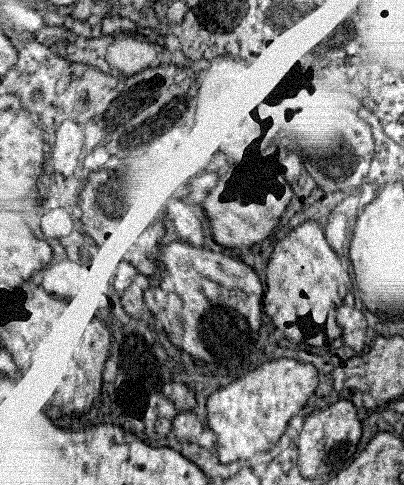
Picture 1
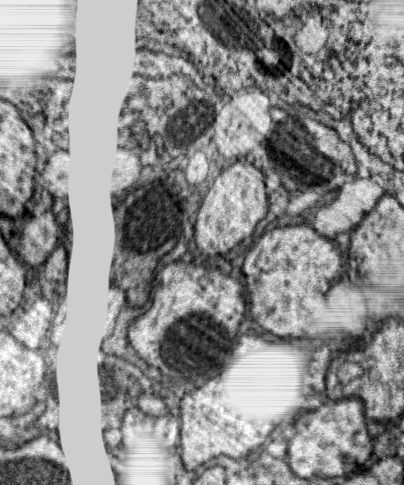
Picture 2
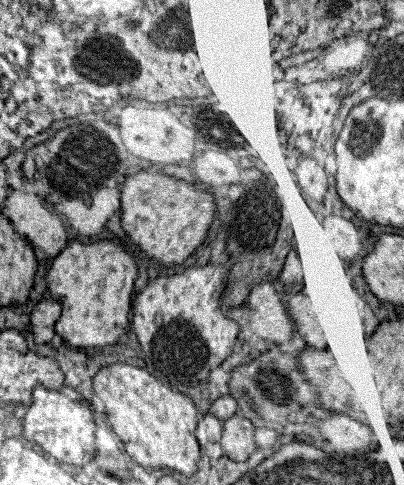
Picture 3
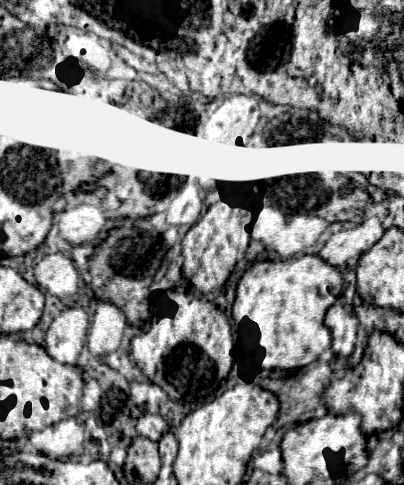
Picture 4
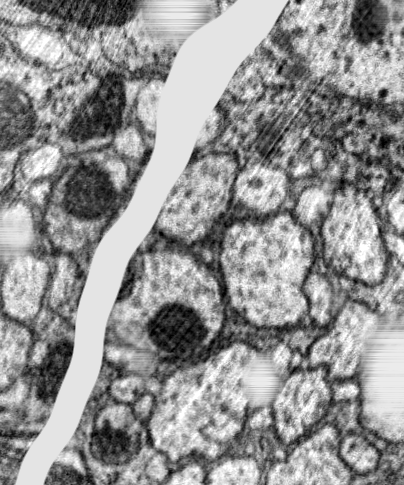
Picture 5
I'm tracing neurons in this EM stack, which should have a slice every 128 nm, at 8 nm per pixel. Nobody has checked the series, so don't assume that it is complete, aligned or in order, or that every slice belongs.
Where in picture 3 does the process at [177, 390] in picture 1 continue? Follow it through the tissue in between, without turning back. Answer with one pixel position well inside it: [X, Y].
[223, 408]

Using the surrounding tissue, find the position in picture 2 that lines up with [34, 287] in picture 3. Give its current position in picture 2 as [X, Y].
[355, 270]

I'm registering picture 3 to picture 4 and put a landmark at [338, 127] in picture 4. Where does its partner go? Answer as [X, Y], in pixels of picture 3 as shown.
[45, 139]

